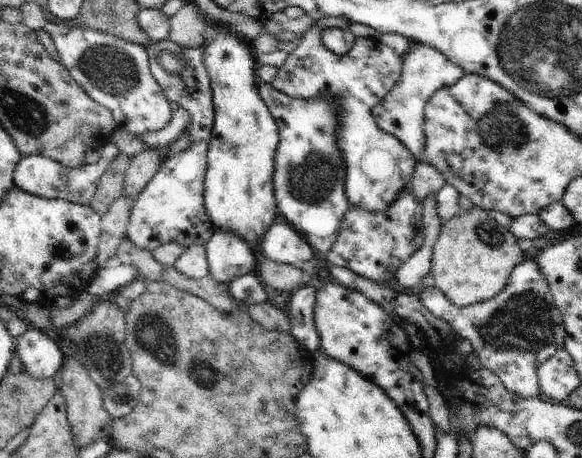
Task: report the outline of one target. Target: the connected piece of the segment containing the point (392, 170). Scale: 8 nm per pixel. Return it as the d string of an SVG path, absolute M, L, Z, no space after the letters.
M324 17L318 19L307 31L302 33L296 49L294 49L278 67L276 79L271 83L274 88L290 95L292 98L315 99L331 96L333 106L339 106L338 112L338 144L346 161L346 194L351 207L367 212L383 212L395 200L400 192L410 183L413 177L416 159L414 155L399 141L395 135L383 131L372 114L373 108L386 100L386 95L398 82L402 74L404 58L392 47L375 38L356 37L353 47L345 55L331 53L322 42L322 31L325 28L349 30L351 22L342 17Z

